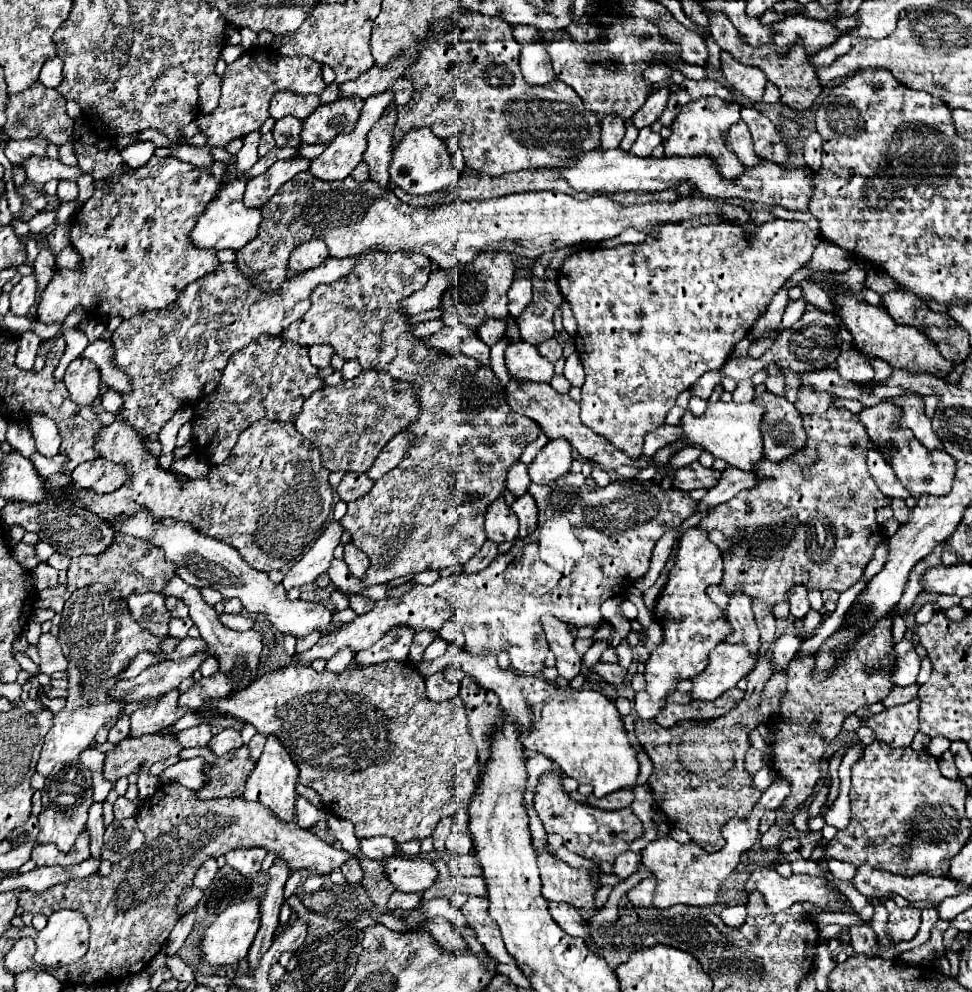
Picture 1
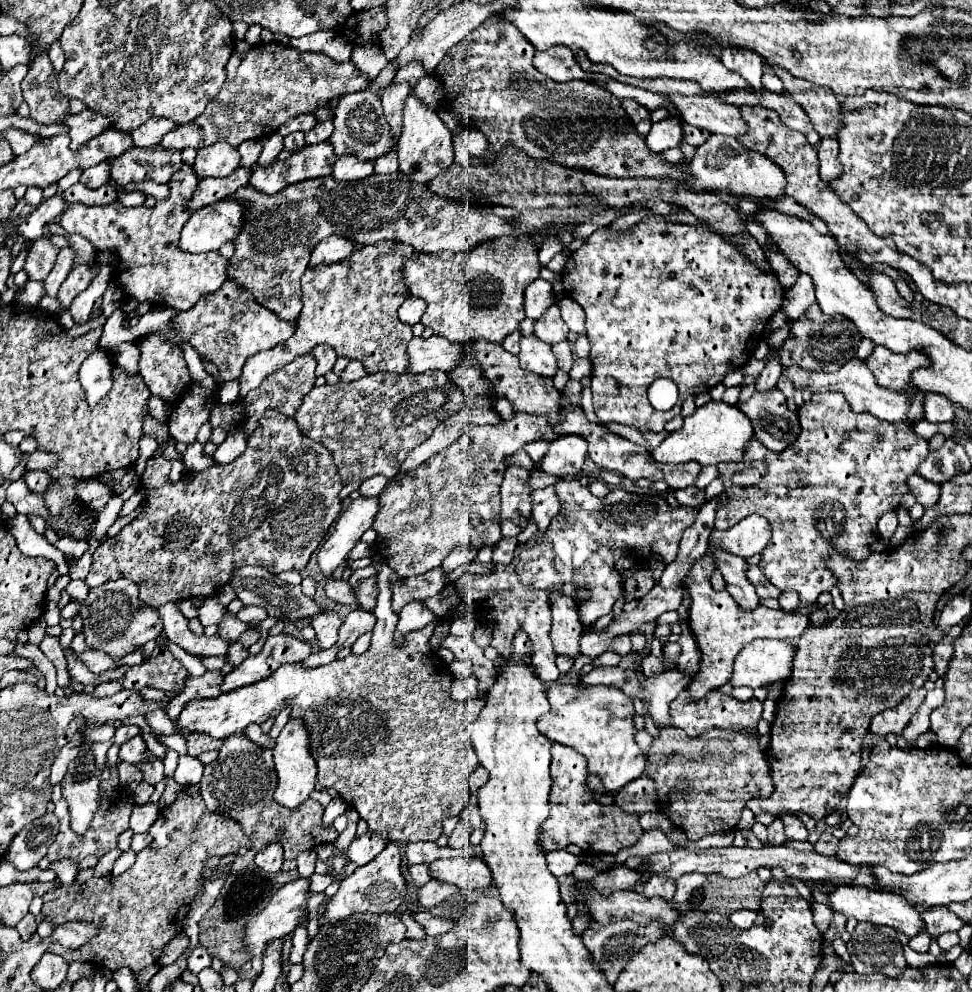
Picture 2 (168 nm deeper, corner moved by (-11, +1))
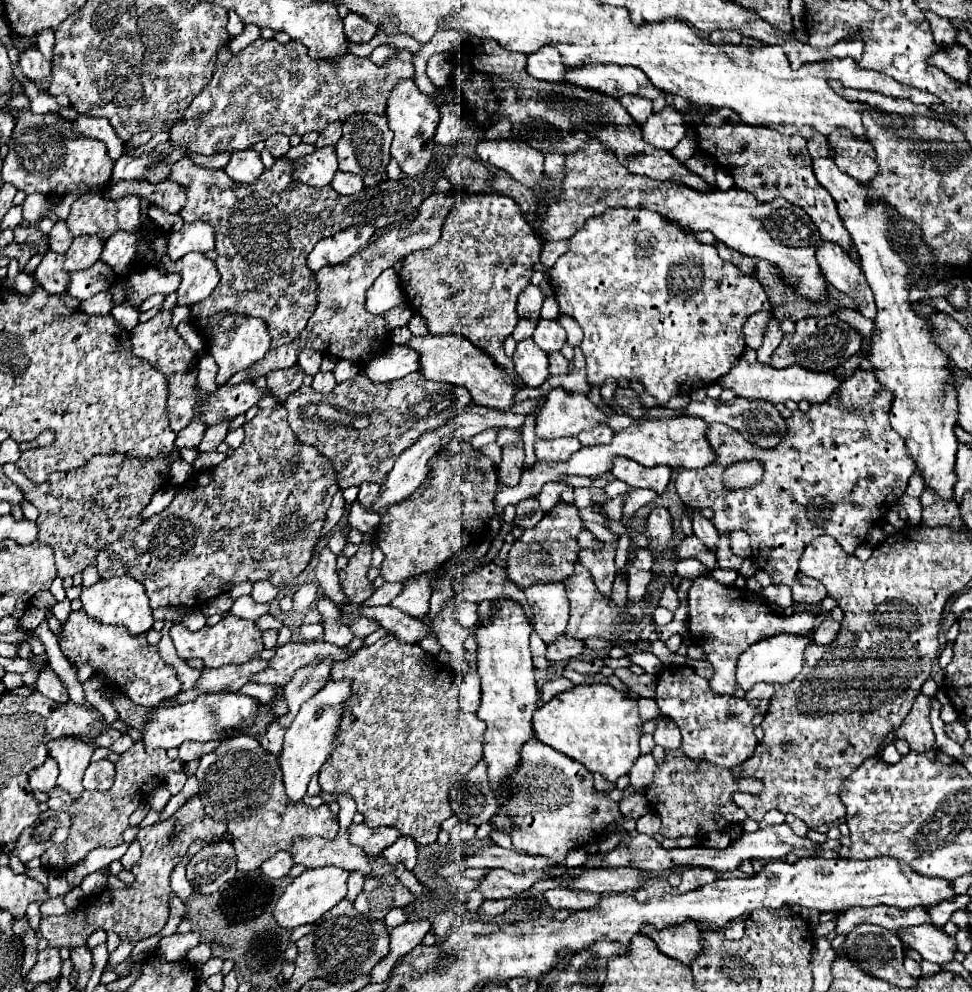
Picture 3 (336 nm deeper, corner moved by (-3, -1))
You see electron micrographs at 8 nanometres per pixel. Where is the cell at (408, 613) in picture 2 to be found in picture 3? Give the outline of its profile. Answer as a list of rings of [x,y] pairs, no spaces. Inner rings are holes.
[[[417,575],[413,579],[405,579],[405,589],[391,601],[391,605],[415,619],[423,619],[429,611],[429,597],[429,579],[425,575]]]

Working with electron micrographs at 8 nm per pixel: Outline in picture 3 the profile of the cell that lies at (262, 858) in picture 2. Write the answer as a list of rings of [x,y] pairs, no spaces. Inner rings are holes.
[[[277,851],[273,857],[263,861],[261,871],[271,879],[279,879],[279,877],[285,877],[289,873],[291,865],[293,865],[291,855],[287,851]]]

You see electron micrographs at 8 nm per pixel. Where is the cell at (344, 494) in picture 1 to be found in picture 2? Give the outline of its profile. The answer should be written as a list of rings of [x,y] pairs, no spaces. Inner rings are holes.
[[[373,475],[373,477],[369,477],[369,479],[365,479],[363,483],[361,483],[361,487],[359,487],[359,493],[363,495],[363,497],[373,497],[373,495],[379,495],[381,493],[381,489],[387,485],[387,477],[383,477],[383,475]]]

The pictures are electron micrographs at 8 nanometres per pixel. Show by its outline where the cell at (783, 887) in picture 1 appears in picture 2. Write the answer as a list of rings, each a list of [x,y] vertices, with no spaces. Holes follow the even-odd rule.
[[[843,885],[843,887],[837,887],[829,895],[829,901],[831,901],[833,909],[843,913],[845,917],[855,917],[857,921],[871,921],[875,925],[887,925],[887,927],[893,927],[893,929],[905,933],[907,937],[915,937],[921,931],[925,931],[925,923],[923,923],[919,911],[915,907],[911,907],[905,899],[901,899],[901,895],[881,893],[881,891],[873,891],[873,889],[859,887],[859,885]]]

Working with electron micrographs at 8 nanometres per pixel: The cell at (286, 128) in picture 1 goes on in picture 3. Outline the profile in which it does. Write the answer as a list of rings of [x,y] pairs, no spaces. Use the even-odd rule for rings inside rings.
[[[329,123],[321,133],[319,139],[315,141],[315,147],[325,147],[325,145],[335,145],[341,137],[341,123]]]

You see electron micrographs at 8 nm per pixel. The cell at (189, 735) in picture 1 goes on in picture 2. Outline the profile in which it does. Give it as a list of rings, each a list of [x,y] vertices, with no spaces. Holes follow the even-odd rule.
[[[193,733],[193,735],[187,735],[187,753],[191,757],[199,757],[201,753],[205,751],[217,751],[219,747],[223,745],[223,741],[217,741],[209,735],[199,735],[199,733]]]

